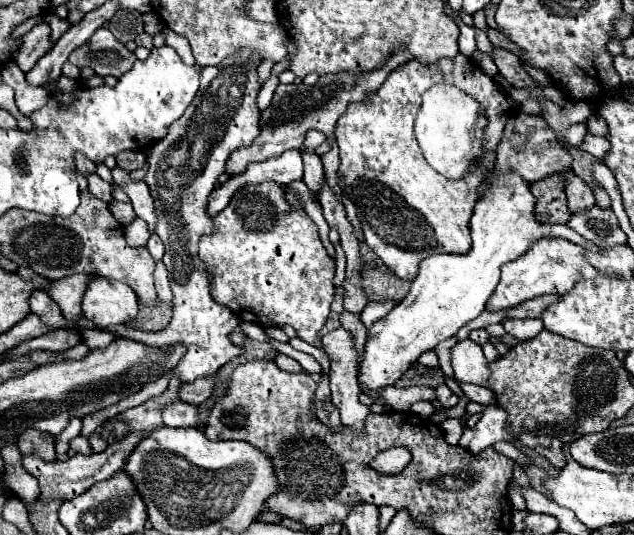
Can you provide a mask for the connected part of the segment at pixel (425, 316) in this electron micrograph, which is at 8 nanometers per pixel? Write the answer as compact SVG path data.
M489 172L487 178L493 180L491 188L477 200L469 222L469 228L473 230L469 252L435 254L425 258L405 300L367 332L365 356L359 374L359 382L367 388L377 390L395 384L423 352L433 350L441 340L451 338L461 326L477 318L485 310L485 304L499 282L501 264L525 254L535 240L552 235L597 248L566 225L537 224L533 218L533 196L529 194L529 184L517 174L499 176Z

